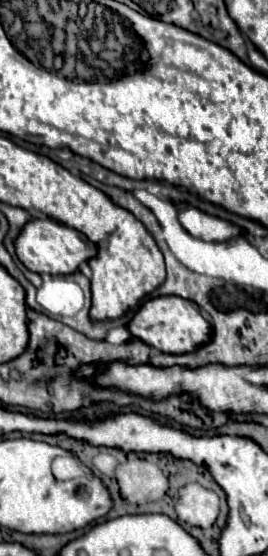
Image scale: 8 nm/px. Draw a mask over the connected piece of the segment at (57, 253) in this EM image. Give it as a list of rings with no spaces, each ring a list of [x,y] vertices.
[[[32,219],[16,239],[16,255],[20,261],[34,273],[48,273],[48,275],[70,275],[82,263],[96,257],[96,245],[88,241],[76,229],[60,225],[54,219]]]

